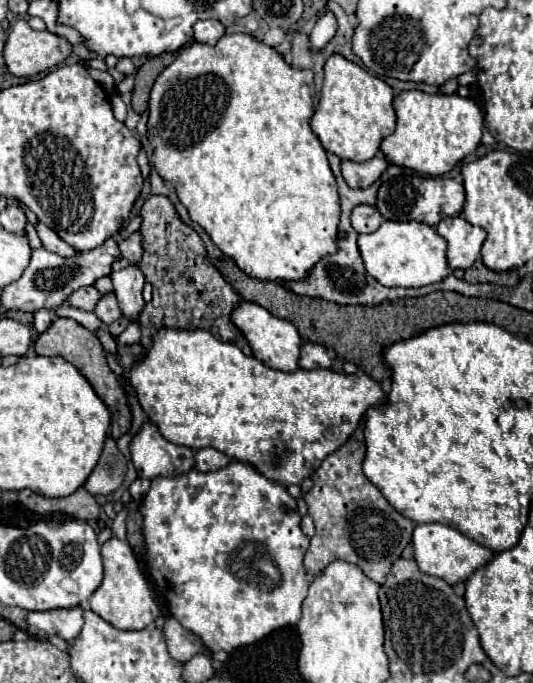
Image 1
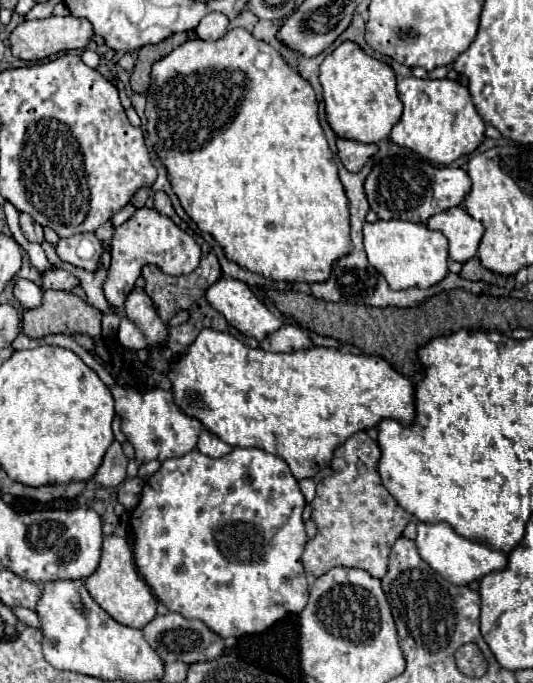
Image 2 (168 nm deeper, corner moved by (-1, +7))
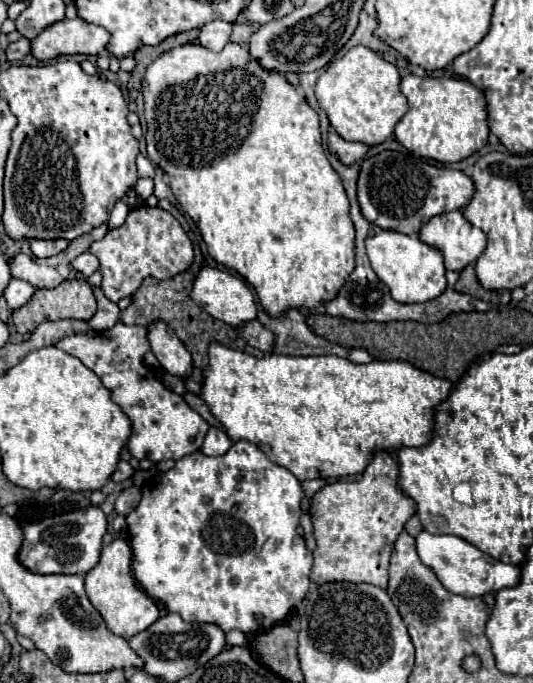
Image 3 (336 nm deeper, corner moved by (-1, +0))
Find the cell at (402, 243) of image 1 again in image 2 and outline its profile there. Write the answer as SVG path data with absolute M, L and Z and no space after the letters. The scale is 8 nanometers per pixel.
M378 220L364 224L364 248L368 262L386 278L392 290L410 286L430 288L448 274L448 240L442 232L430 230L426 224L404 220Z

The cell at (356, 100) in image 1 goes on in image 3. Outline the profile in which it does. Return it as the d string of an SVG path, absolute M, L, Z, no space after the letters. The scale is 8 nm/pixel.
M358 45L352 47L342 59L332 61L324 73L320 75L318 83L316 83L316 99L320 103L320 107L326 111L330 125L346 139L346 141L358 141L364 145L380 145L386 139L392 137L394 133L394 125L406 115L408 111L408 103L406 97L400 91L400 75L398 75L398 67L384 61L378 53L374 53L372 49Z

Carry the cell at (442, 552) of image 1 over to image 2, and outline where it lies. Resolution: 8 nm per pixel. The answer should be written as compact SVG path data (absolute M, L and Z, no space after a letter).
M418 522L418 536L416 536L416 548L420 558L430 564L440 576L444 576L448 582L458 584L458 586L466 586L482 576L486 576L488 572L496 572L502 570L506 566L506 554L496 552L488 546L482 546L474 540L468 540L464 536L460 536L450 524L446 522L434 522L434 524L424 524Z

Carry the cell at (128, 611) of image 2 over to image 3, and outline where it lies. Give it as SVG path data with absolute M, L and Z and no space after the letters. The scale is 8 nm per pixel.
M114 539L110 545L102 549L98 565L86 573L86 595L90 603L98 609L108 629L124 639L130 639L136 633L148 629L160 617L156 603L136 585L130 563L132 563L132 549L128 541Z

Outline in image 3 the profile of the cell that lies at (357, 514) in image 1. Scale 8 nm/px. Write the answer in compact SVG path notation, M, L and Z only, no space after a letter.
M378 451L362 479L330 483L314 493L310 519L314 525L316 551L310 579L316 585L348 581L386 589L394 541L416 511L414 499L398 489L398 475L398 461L390 453Z

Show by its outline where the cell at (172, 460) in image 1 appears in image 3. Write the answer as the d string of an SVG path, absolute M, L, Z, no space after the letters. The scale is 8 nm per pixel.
M116 323L112 329L98 331L94 335L72 335L56 343L56 347L78 357L88 369L92 369L102 383L110 389L112 401L132 421L132 435L128 449L136 459L150 459L154 463L166 459L180 459L198 451L210 425L184 401L184 397L166 389L154 375L148 375L144 355L150 351L148 329L140 325Z

